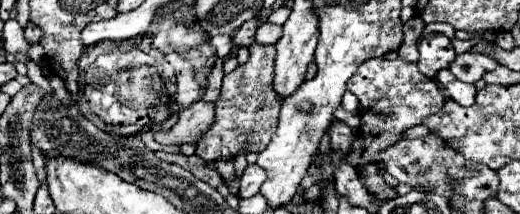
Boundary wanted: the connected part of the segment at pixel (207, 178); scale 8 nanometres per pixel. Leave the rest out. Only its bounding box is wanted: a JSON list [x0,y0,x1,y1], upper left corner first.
[155,151,225,187]

